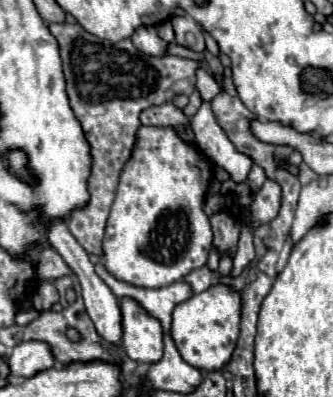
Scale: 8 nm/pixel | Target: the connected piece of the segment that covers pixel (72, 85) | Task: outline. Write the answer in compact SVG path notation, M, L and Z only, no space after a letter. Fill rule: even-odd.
M49 24L49 30L59 42L69 102L91 146L93 160L91 176L87 180L89 202L69 214L67 226L87 252L101 254L105 222L109 216L109 208L115 200L121 170L131 158L137 142L137 130L141 128L139 114L149 106L173 100L177 94L189 96L191 80L195 90L195 68L199 66L199 62L169 54L161 58L145 56L133 46L131 38L107 42L95 38L93 34L87 34L79 24Z

